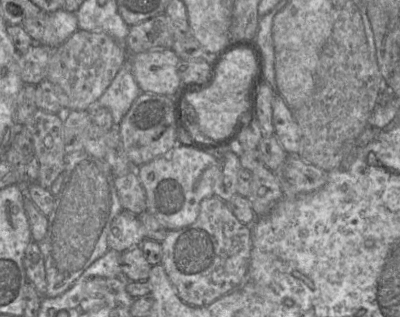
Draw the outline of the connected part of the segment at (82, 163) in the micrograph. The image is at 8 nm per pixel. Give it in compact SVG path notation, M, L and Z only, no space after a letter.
M85 150L66 154L63 172L49 187L55 197L55 205L47 216L47 233L38 242L45 263L45 297L56 297L66 292L93 262L109 250L107 236L111 223L123 210L114 180L115 176L106 159L94 157Z

